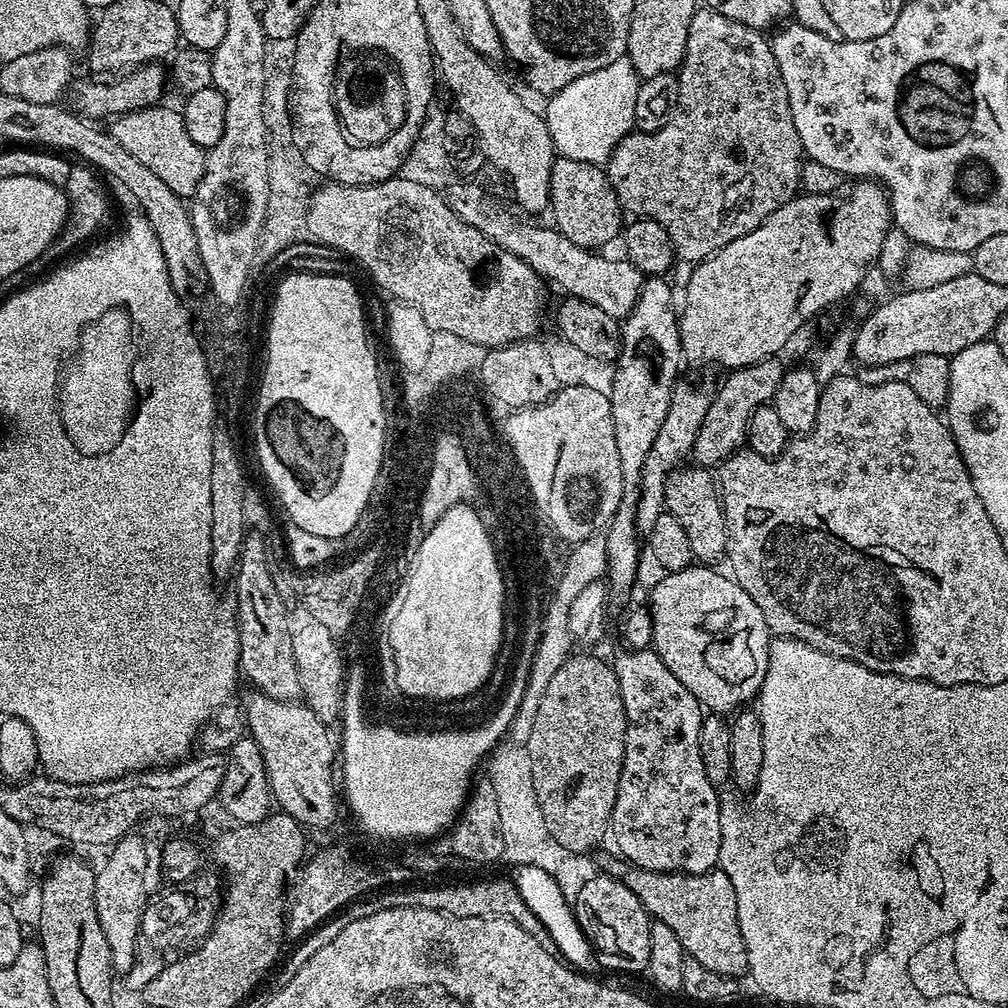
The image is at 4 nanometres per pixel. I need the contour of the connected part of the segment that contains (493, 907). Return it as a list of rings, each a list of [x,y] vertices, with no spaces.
[[[510,878],[476,880],[473,884],[456,884],[453,888],[416,888],[413,892],[384,892],[377,900],[368,899],[364,898],[359,902],[349,904],[339,914],[325,920],[320,927],[312,929],[303,940],[299,941],[293,947],[296,949],[289,956],[287,953],[279,961],[275,971],[271,973],[271,991],[282,990],[282,986],[286,986],[286,982],[291,982],[294,974],[298,974],[298,970],[302,970],[302,966],[306,966],[306,962],[310,962],[310,958],[314,958],[314,954],[318,954],[318,950],[322,950],[322,946],[330,946],[330,942],[334,942],[334,938],[338,938],[338,934],[342,934],[342,930],[346,930],[346,926],[350,926],[350,922],[358,922],[358,918],[370,918],[370,914],[378,914],[378,910],[387,908],[425,908],[426,910],[438,910],[445,916],[461,916],[462,918],[471,916],[510,918],[514,922],[518,922],[518,926],[522,926],[522,930],[526,930],[526,934],[530,934],[530,938],[534,938],[534,942],[538,942],[538,946],[546,949],[553,947],[550,934],[547,933],[542,922],[534,916],[533,911],[523,902],[521,894],[515,888],[515,882]]]

